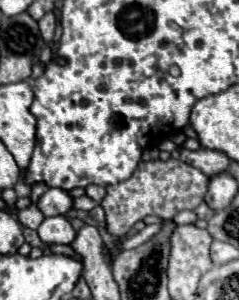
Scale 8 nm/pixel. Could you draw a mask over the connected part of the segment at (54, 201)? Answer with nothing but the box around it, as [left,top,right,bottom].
[38,188,74,216]

